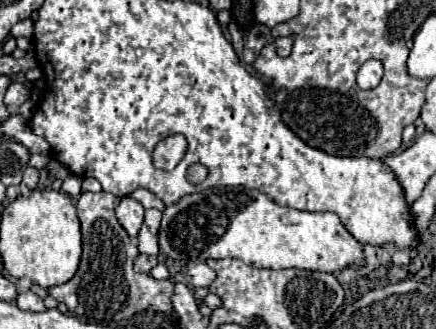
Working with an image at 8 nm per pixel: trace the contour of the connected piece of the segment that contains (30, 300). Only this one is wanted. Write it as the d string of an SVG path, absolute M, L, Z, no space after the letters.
M33 291L21 293L21 295L17 297L17 307L25 309L25 311L45 311L43 299L41 299L41 297L37 297Z

